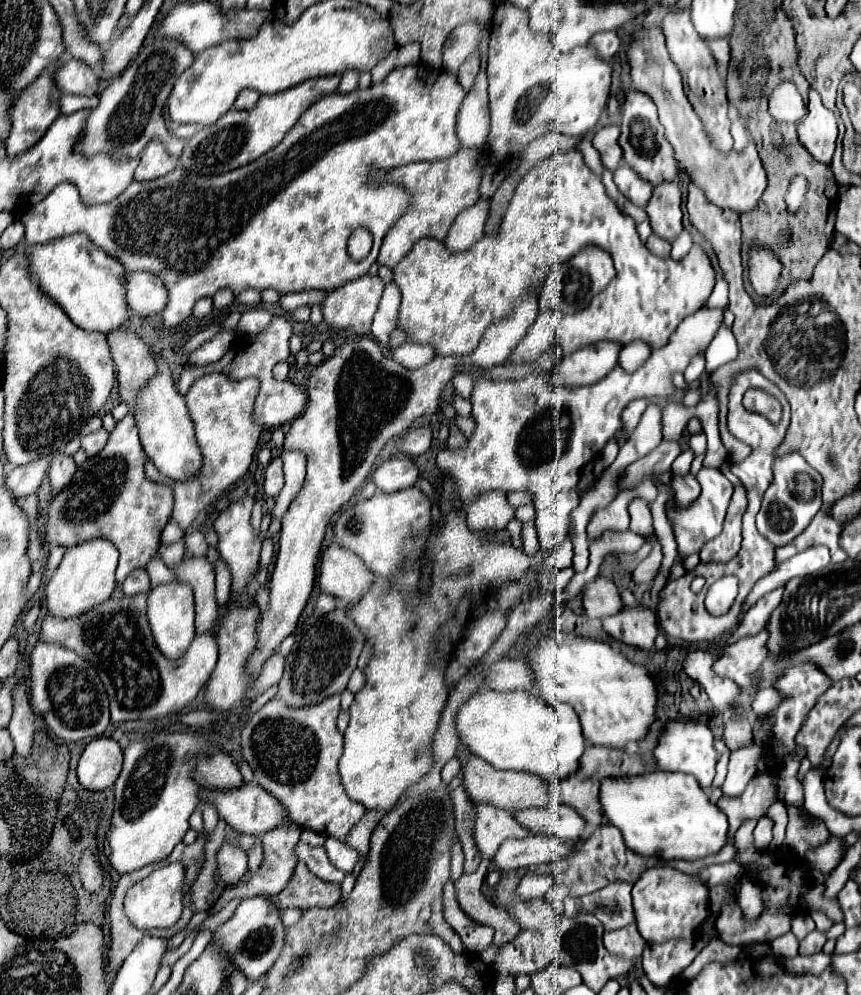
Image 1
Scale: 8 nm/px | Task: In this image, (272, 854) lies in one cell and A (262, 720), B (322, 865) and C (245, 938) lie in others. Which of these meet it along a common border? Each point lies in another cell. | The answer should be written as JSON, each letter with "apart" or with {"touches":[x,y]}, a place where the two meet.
{"A":{"touches":[298,824]},"B":{"touches":[293,851]},"C":{"touches":[259,895]}}

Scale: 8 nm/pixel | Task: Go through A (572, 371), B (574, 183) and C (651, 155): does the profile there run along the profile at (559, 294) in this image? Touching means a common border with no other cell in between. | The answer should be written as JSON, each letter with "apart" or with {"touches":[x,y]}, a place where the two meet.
{"A":"apart","B":{"touches":[575,254]},"C":"apart"}

